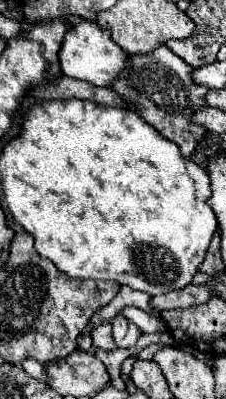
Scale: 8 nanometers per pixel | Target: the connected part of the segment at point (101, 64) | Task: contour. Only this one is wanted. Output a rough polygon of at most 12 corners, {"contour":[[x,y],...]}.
{"contour":[[92,19],[68,25],[64,75],[108,87],[126,53]]}

